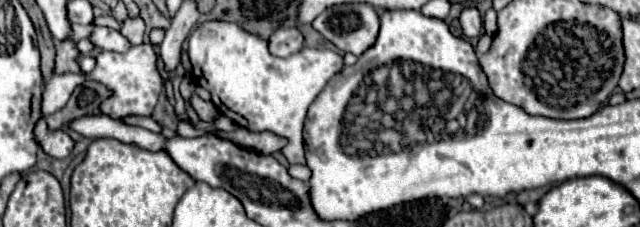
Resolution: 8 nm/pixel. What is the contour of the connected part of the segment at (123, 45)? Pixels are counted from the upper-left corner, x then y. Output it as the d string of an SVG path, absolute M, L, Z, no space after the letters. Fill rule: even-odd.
M94 26L94 30L90 32L90 42L100 48L100 50L114 50L114 52L126 52L130 48L128 40L118 32L118 30L110 30L110 28L100 28Z

